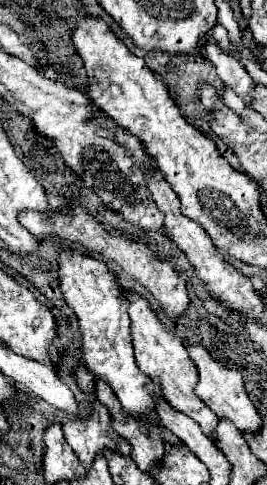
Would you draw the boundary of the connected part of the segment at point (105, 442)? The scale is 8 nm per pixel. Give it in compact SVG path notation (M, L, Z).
M97 399L93 415L89 419L75 419L63 423L63 435L83 463L83 467L87 469L91 469L95 455L103 455L105 451L131 457L129 443L113 431L111 417Z

